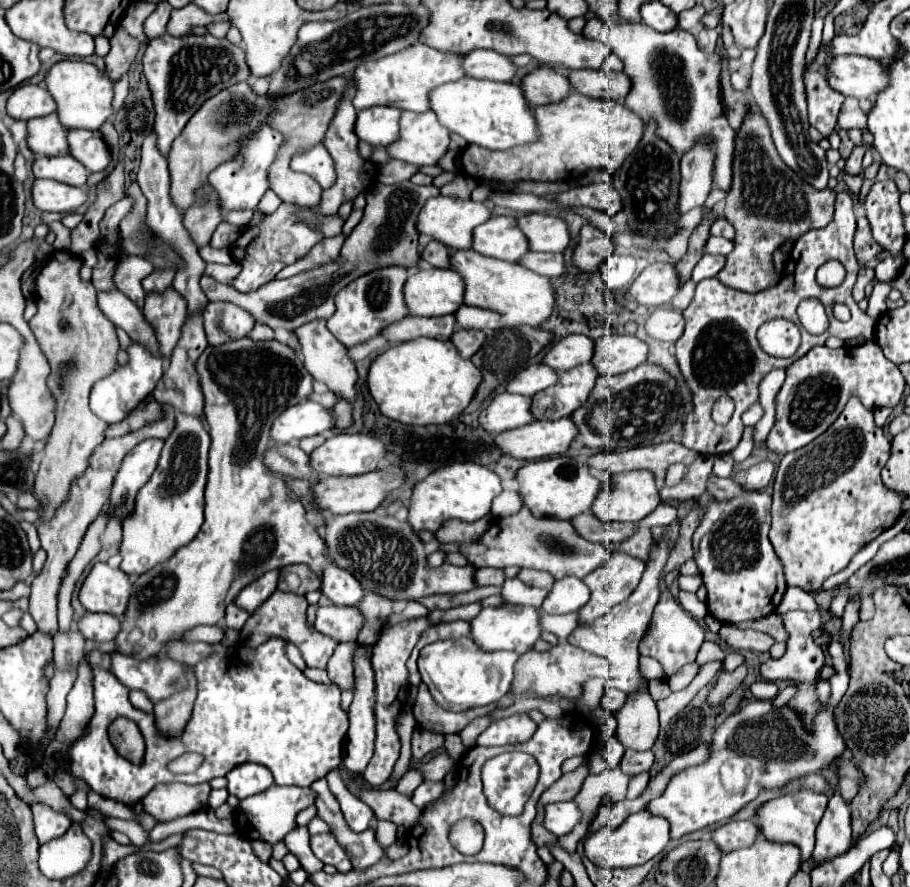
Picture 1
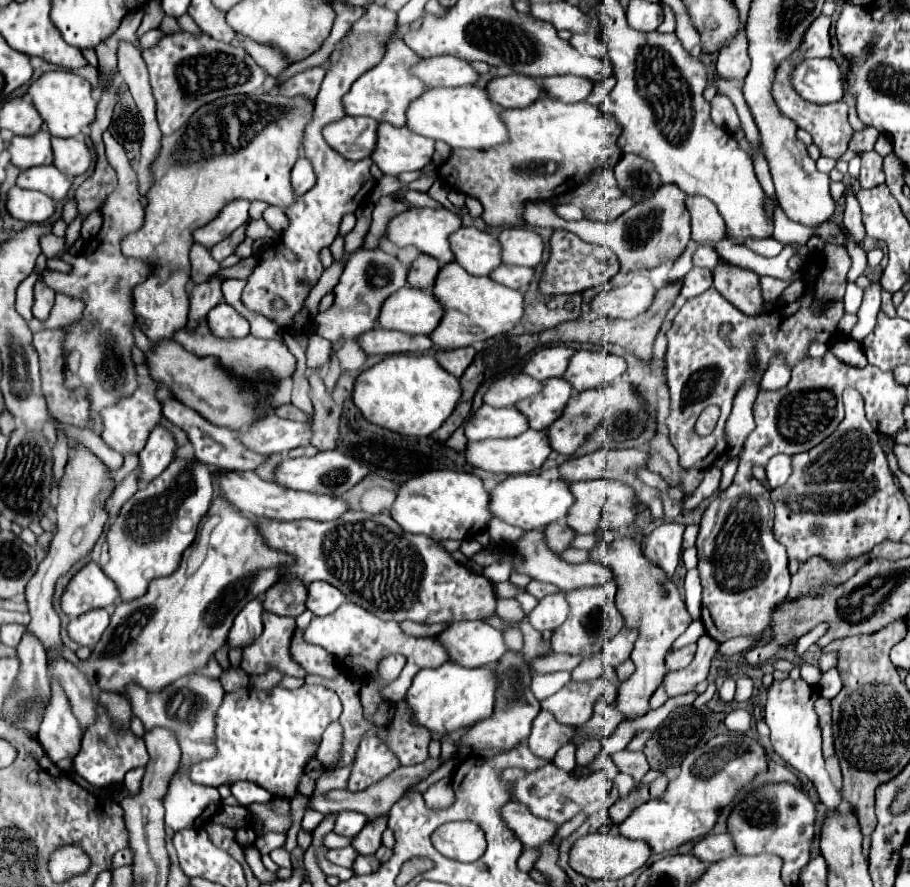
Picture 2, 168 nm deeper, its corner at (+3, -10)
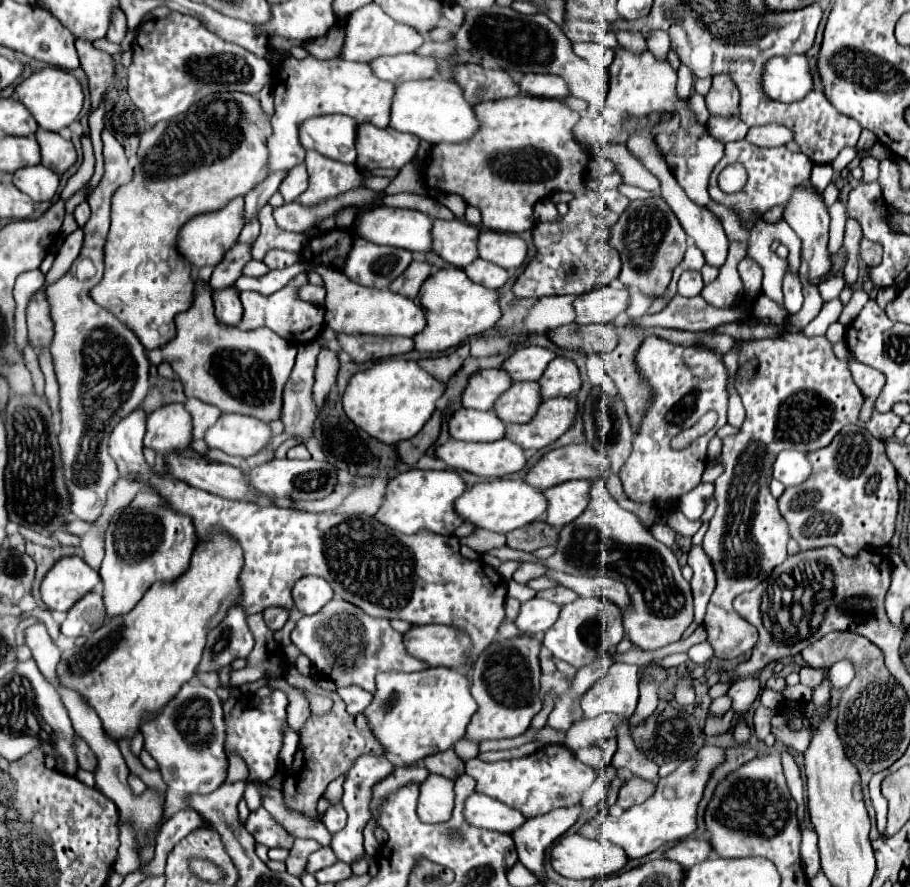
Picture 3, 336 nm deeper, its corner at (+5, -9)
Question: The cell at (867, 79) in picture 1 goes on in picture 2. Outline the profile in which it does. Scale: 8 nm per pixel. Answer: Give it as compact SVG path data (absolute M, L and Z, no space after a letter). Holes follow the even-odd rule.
M811 58L797 64L793 86L809 102L831 104L843 100L847 76L833 58Z

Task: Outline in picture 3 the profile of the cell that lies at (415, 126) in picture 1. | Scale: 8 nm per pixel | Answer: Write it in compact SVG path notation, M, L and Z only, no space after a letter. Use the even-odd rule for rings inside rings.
M363 123L357 127L357 159L355 165L363 171L373 171L379 167L401 169L409 163L417 149L419 137L411 133L399 133L391 127L377 129L371 123Z

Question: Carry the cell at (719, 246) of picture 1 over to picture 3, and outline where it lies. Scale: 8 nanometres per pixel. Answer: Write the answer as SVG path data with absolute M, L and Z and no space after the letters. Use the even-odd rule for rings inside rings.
M689 245L687 251L685 251L683 265L685 265L687 269L695 269L695 271L699 271L699 269L705 265L705 257L701 257L701 251L699 251L695 245Z

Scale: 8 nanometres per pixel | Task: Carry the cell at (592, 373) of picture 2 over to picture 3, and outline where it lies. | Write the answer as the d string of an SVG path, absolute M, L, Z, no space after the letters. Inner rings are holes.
M555 357L547 365L545 373L541 375L541 379L537 383L539 383L539 393L543 399L571 397L581 387L579 369L573 361L569 361L565 357Z

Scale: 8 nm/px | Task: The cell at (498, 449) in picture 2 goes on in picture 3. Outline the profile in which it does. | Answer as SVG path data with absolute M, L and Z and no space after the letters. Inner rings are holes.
M449 439L435 449L447 469L469 471L479 477L505 477L525 467L525 455L519 445L499 439L493 443L461 443Z

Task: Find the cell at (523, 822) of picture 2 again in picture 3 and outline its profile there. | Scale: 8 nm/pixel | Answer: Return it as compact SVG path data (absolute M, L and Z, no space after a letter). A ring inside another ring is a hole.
M473 793L471 797L465 799L463 815L465 821L473 827L491 829L499 833L511 833L525 821L525 817L517 809L511 809L481 793Z

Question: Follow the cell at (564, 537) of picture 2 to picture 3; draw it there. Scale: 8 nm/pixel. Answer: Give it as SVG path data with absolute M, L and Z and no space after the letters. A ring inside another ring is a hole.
M533 521L529 525L523 525L521 529L513 529L507 533L507 545L511 549L527 553L545 545L555 545L555 541L557 541L557 531L545 521Z

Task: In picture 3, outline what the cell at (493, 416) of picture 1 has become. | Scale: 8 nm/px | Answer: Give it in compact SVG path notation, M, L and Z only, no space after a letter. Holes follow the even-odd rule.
M459 407L449 419L449 435L457 441L497 441L505 435L505 423L491 411Z

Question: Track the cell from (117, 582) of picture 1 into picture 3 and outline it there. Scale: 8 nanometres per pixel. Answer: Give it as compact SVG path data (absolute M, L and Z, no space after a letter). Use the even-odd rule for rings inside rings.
M61 557L41 581L41 599L47 609L69 611L89 589L99 583L99 573L93 571L81 557Z

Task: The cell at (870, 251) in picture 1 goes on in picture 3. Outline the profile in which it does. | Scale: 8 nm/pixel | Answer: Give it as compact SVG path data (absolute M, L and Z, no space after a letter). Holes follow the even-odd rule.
M861 239L861 243L859 243L859 257L867 265L879 265L881 263L881 255L883 255L881 245L877 245L877 243L869 241L869 239Z

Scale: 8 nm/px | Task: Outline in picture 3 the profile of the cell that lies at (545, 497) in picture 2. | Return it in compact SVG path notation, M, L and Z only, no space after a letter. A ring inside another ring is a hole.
M493 479L467 487L465 493L455 499L453 507L461 519L475 527L495 533L509 533L511 529L541 519L545 515L545 497L521 479Z

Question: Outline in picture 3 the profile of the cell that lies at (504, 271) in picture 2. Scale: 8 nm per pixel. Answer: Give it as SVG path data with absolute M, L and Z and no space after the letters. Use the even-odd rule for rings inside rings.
M475 259L471 265L467 265L463 269L467 273L467 277L473 283L485 285L487 289L499 289L505 285L505 281L509 279L509 271L485 261L485 259Z

